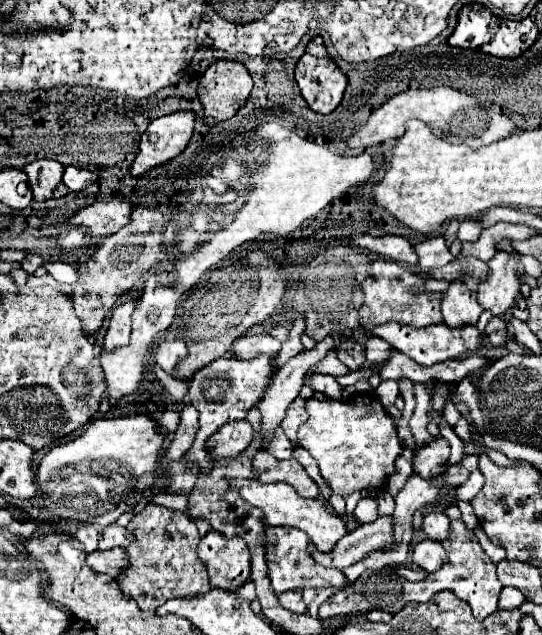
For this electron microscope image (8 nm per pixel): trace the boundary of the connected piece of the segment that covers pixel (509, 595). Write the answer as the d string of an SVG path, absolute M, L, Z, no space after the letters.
M505 586L499 598L499 608L519 608L519 604L525 602L525 596L515 586Z

